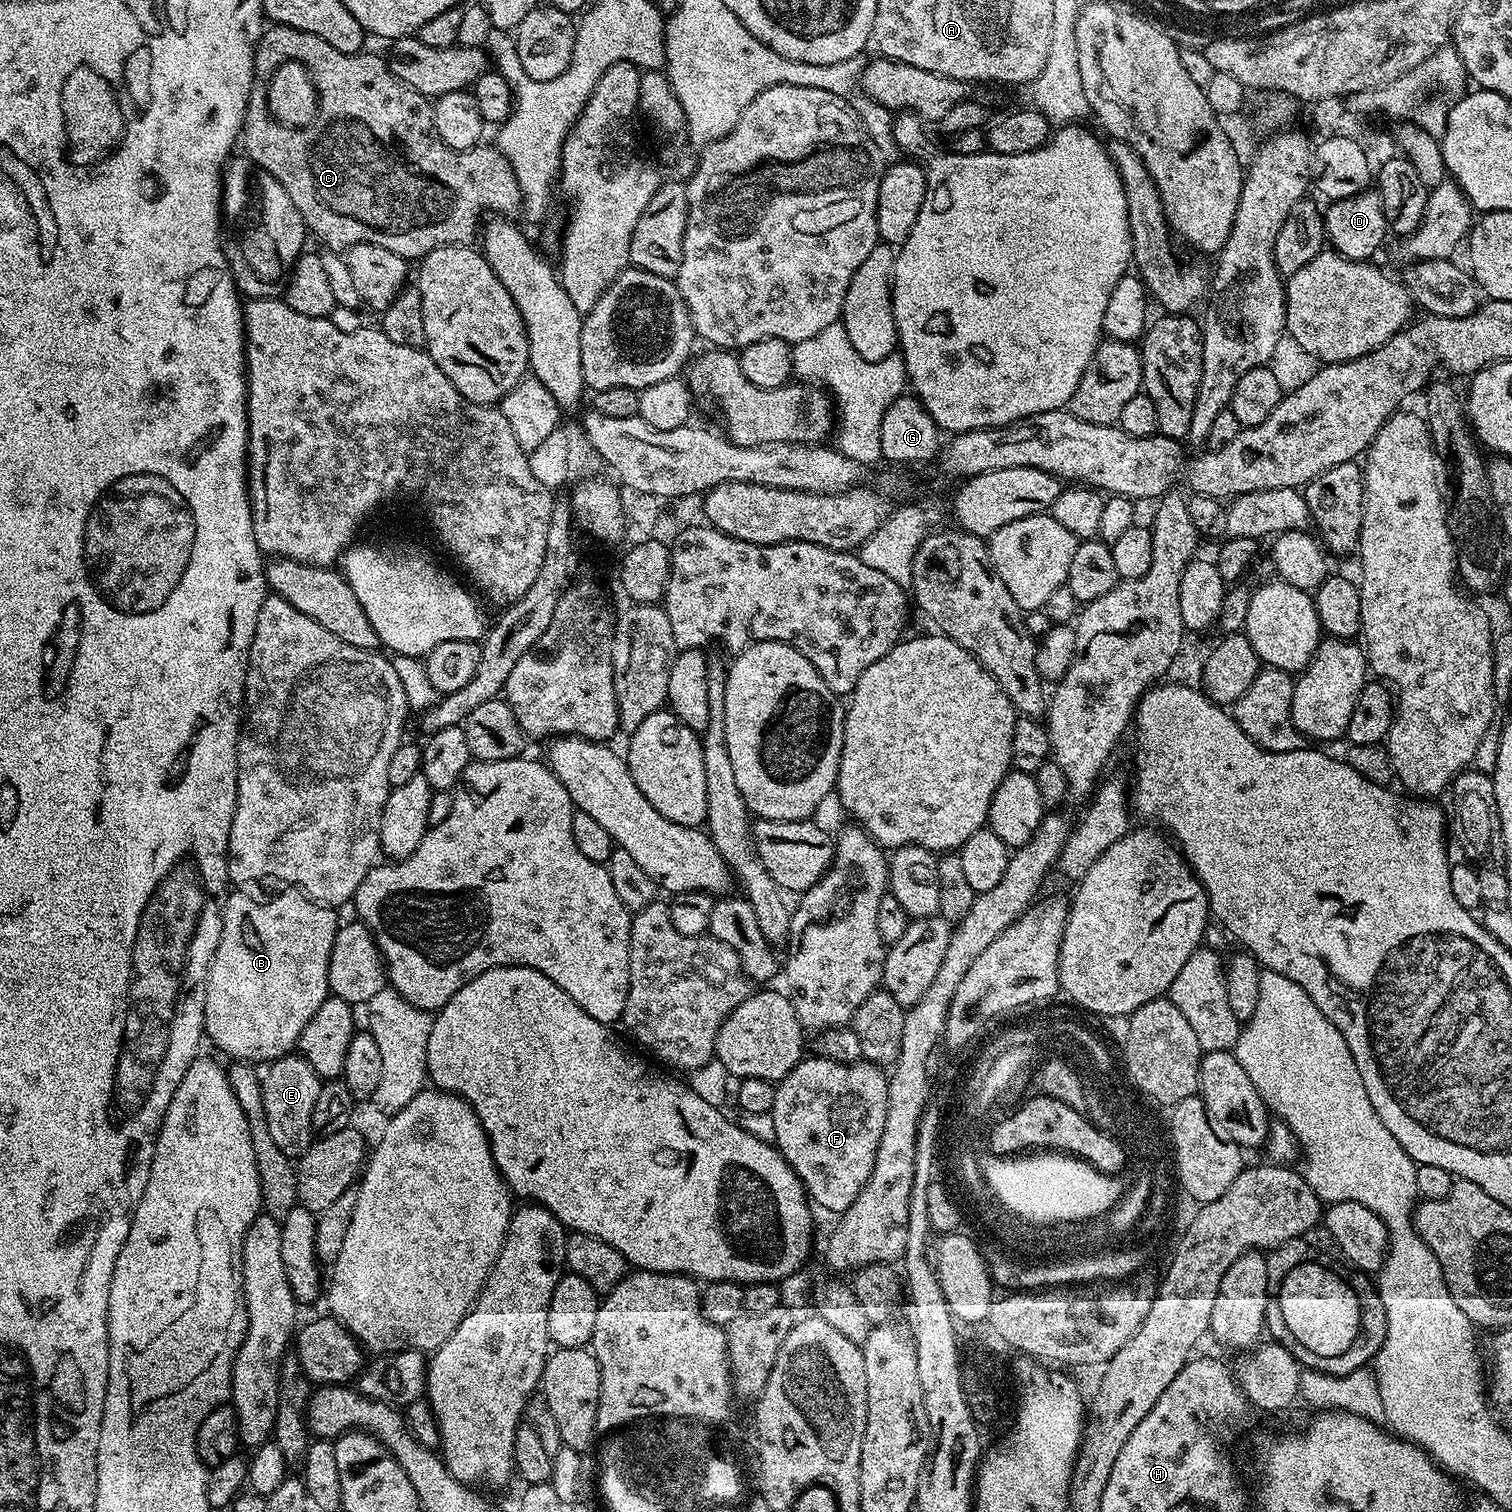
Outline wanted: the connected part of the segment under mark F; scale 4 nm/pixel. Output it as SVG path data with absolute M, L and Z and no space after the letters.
M812 1054L800 1060L788 1077L776 1084L774 1106L770 1113L772 1132L776 1135L774 1143L784 1155L784 1161L798 1174L804 1191L817 1209L825 1208L833 1214L845 1212L862 1186L866 1186L870 1170L874 1170L878 1142L886 1126L887 1105L888 1076L881 1065L869 1062L843 1064Z

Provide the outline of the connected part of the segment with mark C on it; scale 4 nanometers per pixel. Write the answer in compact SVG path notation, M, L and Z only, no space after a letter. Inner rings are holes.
M272 24L265 27L260 41L256 43L254 78L252 79L248 105L244 111L244 125L240 131L242 152L243 155L249 156L255 164L262 166L262 170L266 170L271 176L278 178L278 182L282 182L282 190L286 190L286 194L290 194L290 202L294 202L294 206L298 206L298 214L302 214L305 229L311 235L313 232L325 244L323 247L328 250L347 250L353 248L355 244L373 244L374 246L382 246L382 250L390 250L394 254L398 254L406 261L416 262L426 254L430 254L430 250L438 250L447 244L467 245L472 242L475 236L477 239L478 224L476 228L476 219L483 212L492 212L488 214L519 213L522 208L522 197L518 178L514 174L510 162L500 153L500 149L495 146L489 146L489 148L477 146L459 152L446 146L446 142L442 142L442 138L434 126L433 101L400 81L388 69L387 59L383 55L375 56L374 53L368 51L361 50L347 56L342 54L342 50L334 50L334 46L330 46L330 42L322 42L322 38L318 38L318 34L306 34L306 30L294 30L294 26L286 26L285 24ZM291 60L300 63L308 71L313 86L316 88L316 97L319 100L315 119L304 127L288 127L280 124L279 121L273 119L271 111L268 109L268 84L271 82L276 68Z

